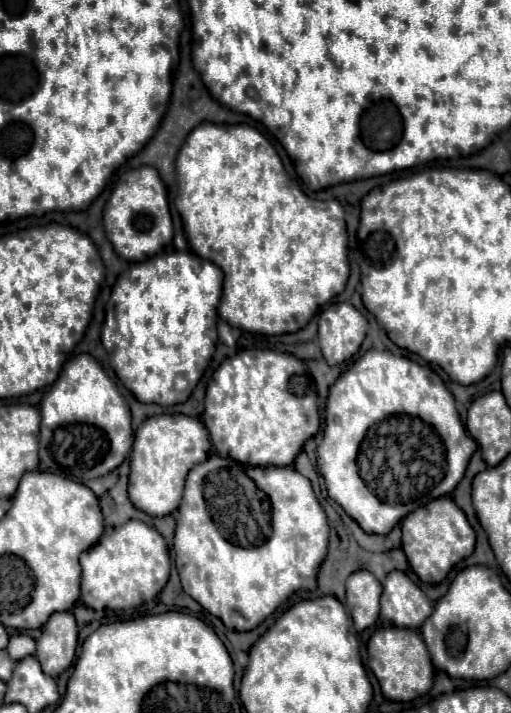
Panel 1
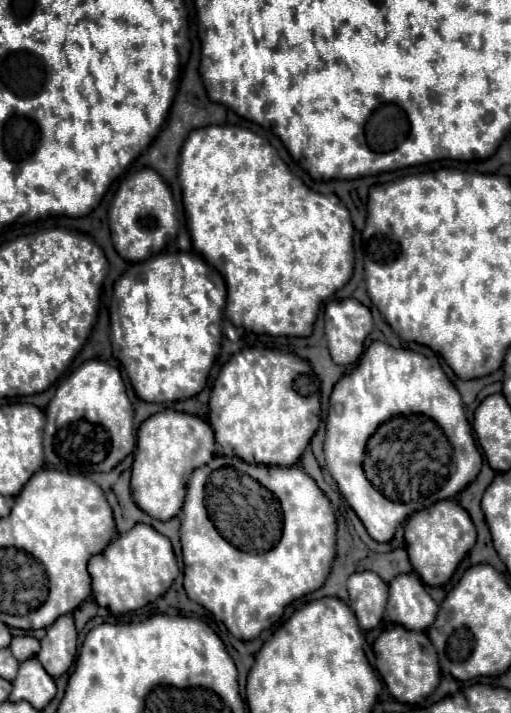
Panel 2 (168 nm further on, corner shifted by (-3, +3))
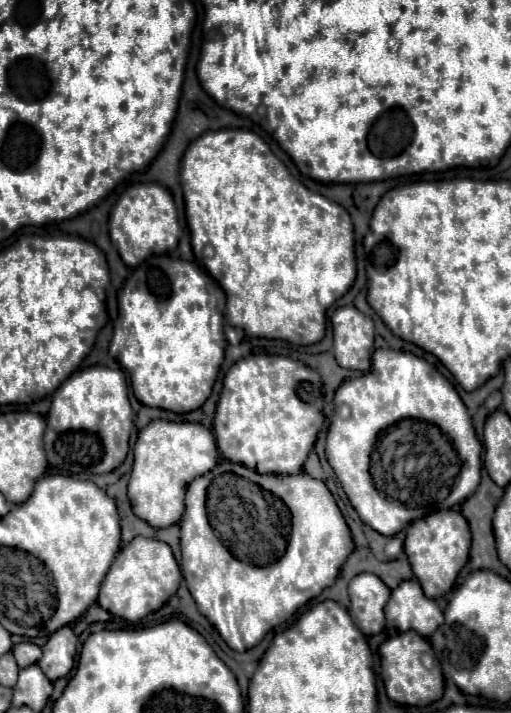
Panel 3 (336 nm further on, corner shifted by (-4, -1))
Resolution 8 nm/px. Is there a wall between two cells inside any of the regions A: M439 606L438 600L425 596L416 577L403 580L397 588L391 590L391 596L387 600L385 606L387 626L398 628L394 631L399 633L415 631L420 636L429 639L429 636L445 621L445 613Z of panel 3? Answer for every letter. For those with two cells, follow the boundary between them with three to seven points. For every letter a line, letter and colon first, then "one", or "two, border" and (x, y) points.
A: one

